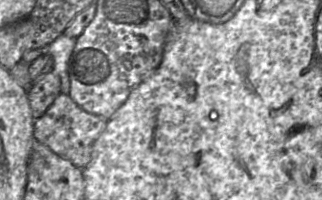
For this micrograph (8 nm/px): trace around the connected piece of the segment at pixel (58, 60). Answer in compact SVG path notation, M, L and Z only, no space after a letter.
M61 34L51 44L25 52L22 59L31 64L41 55L50 55L54 61L53 71L56 72L61 79L61 93L69 94L70 79L68 64L75 44L75 38Z

